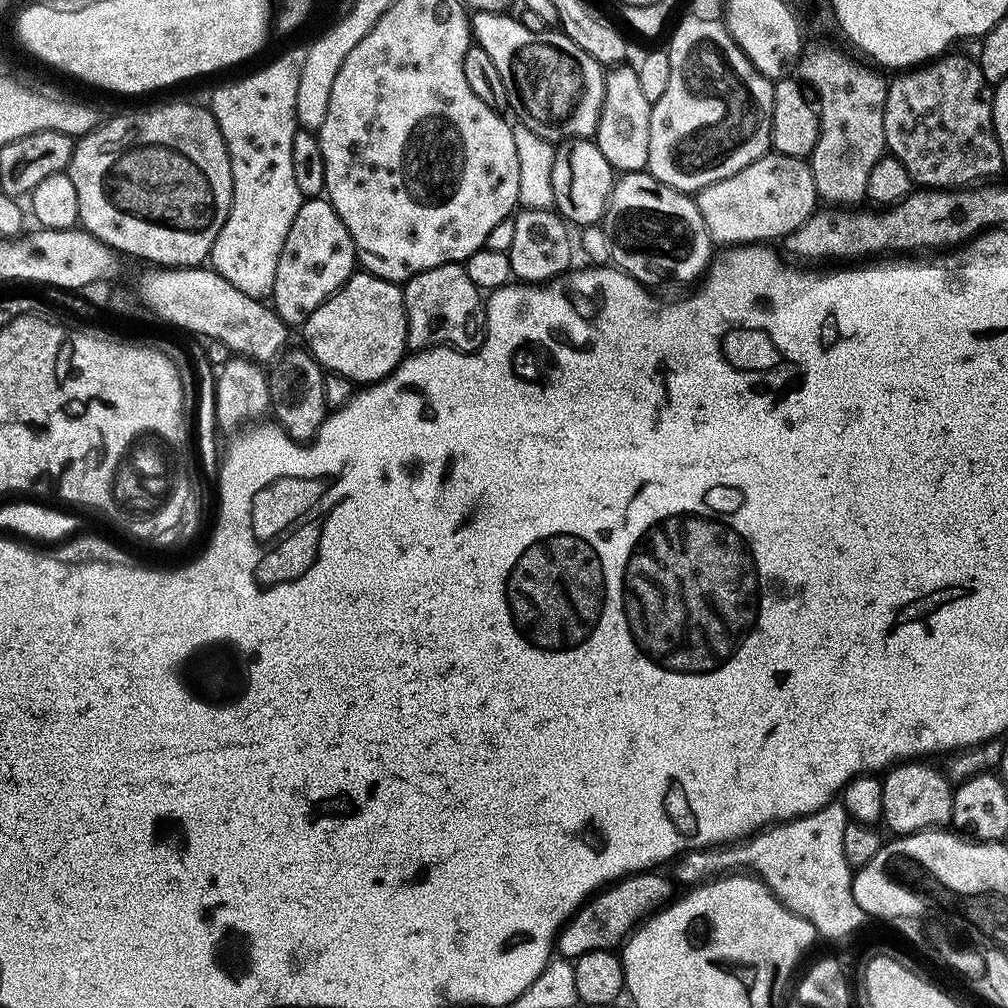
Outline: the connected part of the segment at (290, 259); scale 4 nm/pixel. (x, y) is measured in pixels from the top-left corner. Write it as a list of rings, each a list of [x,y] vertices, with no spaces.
[[[326,198],[318,200],[305,200],[294,219],[294,224],[290,226],[289,237],[286,238],[286,244],[282,249],[282,256],[279,259],[277,278],[274,281],[274,288],[270,297],[278,315],[284,319],[285,324],[289,326],[302,326],[346,282],[350,277],[357,275],[358,261],[356,259],[356,247],[350,238],[350,230],[338,218],[334,206]]]

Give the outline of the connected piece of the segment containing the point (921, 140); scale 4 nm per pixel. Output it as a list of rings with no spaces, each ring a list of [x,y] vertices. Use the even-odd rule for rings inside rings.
[[[947,54],[941,56],[933,63],[927,63],[923,67],[913,68],[897,75],[888,85],[888,97],[886,98],[886,110],[884,111],[884,121],[886,122],[886,142],[890,156],[896,159],[905,167],[906,172],[912,179],[913,185],[924,190],[968,190],[973,186],[983,185],[985,182],[992,182],[995,176],[1000,176],[1004,172],[1006,157],[1002,154],[1002,146],[996,137],[996,127],[994,126],[994,85],[990,83],[982,74],[979,63],[968,56],[954,56]]]

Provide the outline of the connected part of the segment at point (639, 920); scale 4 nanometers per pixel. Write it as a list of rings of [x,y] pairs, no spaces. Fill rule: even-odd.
[[[659,871],[642,872],[638,876],[611,885],[597,892],[588,903],[583,904],[576,915],[564,925],[558,941],[558,952],[563,959],[577,962],[584,955],[595,951],[611,952],[623,949],[627,939],[651,916],[667,908],[678,896],[678,885],[671,875],[659,876]]]

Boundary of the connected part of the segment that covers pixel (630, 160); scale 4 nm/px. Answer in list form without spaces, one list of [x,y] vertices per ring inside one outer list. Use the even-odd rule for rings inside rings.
[[[616,66],[606,76],[606,98],[594,143],[606,154],[606,162],[617,173],[643,172],[650,162],[650,118],[654,105],[646,100],[635,67]]]

